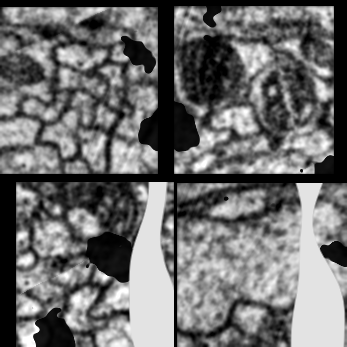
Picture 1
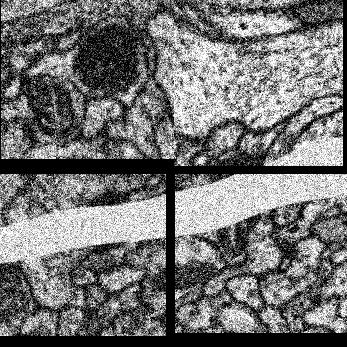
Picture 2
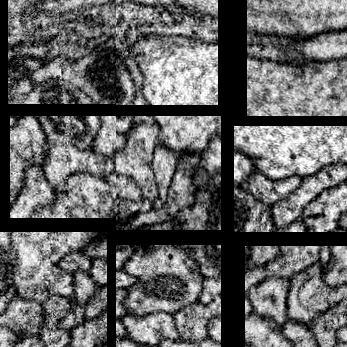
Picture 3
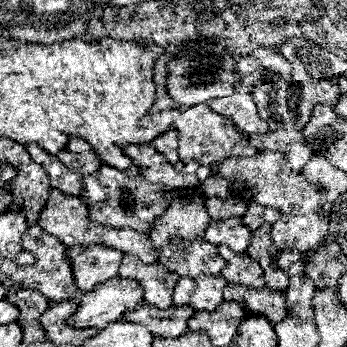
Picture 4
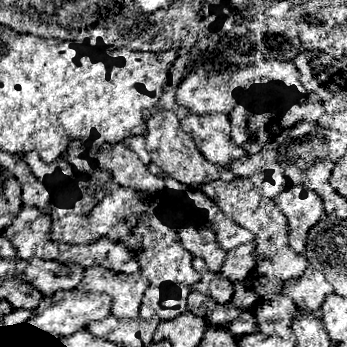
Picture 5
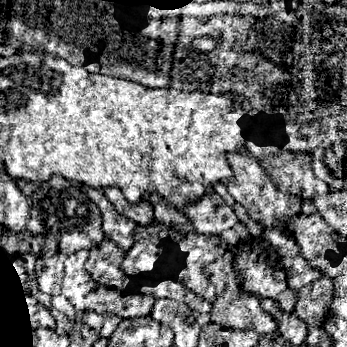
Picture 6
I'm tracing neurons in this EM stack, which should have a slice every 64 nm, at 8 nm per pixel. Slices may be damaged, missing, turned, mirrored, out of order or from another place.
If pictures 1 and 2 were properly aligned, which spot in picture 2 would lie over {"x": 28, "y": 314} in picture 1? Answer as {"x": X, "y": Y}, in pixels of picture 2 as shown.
{"x": 317, "y": 323}

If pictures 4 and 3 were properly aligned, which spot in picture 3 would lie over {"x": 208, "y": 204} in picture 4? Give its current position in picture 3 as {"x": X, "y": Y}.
{"x": 129, "y": 255}

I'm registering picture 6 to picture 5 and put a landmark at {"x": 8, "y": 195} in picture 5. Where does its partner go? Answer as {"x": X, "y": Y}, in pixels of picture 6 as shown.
{"x": 87, "y": 223}

